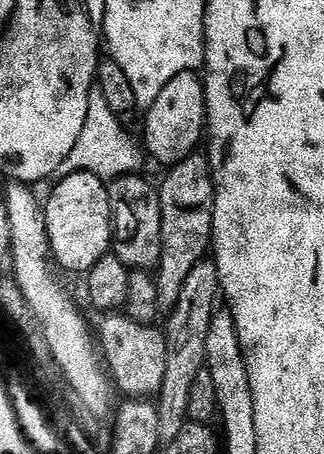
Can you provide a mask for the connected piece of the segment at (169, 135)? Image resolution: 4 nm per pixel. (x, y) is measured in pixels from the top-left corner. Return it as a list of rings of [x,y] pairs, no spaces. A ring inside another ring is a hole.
[[[194,72],[177,74],[177,78],[173,78],[173,82],[169,82],[169,86],[165,86],[165,90],[161,90],[161,94],[157,94],[157,102],[150,104],[146,111],[147,125],[143,128],[144,141],[142,140],[142,143],[145,145],[146,155],[148,157],[151,155],[155,160],[160,160],[163,166],[181,163],[186,156],[192,155],[198,149],[195,147],[198,146],[199,139],[204,139],[205,136],[207,90],[204,81]]]

